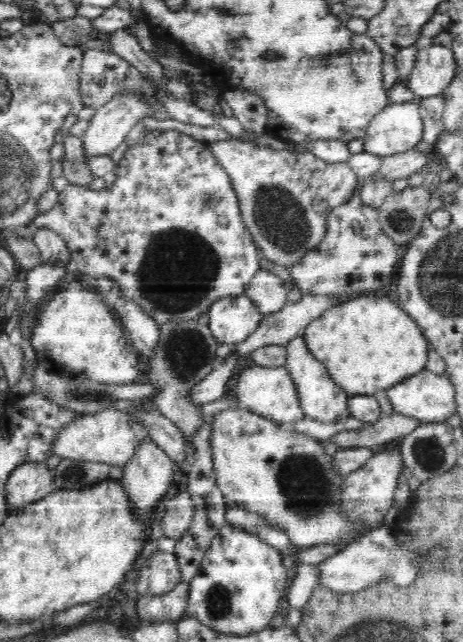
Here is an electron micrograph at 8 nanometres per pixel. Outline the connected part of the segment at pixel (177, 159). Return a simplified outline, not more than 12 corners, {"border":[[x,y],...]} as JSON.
{"border":[[148,129],[30,224],[159,325],[262,269],[210,145]]}

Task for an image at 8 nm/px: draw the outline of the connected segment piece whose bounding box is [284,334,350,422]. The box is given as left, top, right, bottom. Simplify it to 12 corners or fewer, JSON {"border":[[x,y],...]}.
{"border":[[303,335],[284,347],[304,416],[346,420],[348,393]]}

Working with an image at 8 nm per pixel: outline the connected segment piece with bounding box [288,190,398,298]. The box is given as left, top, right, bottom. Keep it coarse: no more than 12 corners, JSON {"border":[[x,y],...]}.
{"border":[[358,190],[288,267],[303,295],[350,298],[396,274],[398,246]]}

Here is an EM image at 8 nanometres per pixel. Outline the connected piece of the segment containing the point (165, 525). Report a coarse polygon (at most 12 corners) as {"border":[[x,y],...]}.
{"border":[[180,492],[161,503],[164,537],[178,541],[191,524],[195,504]]}

